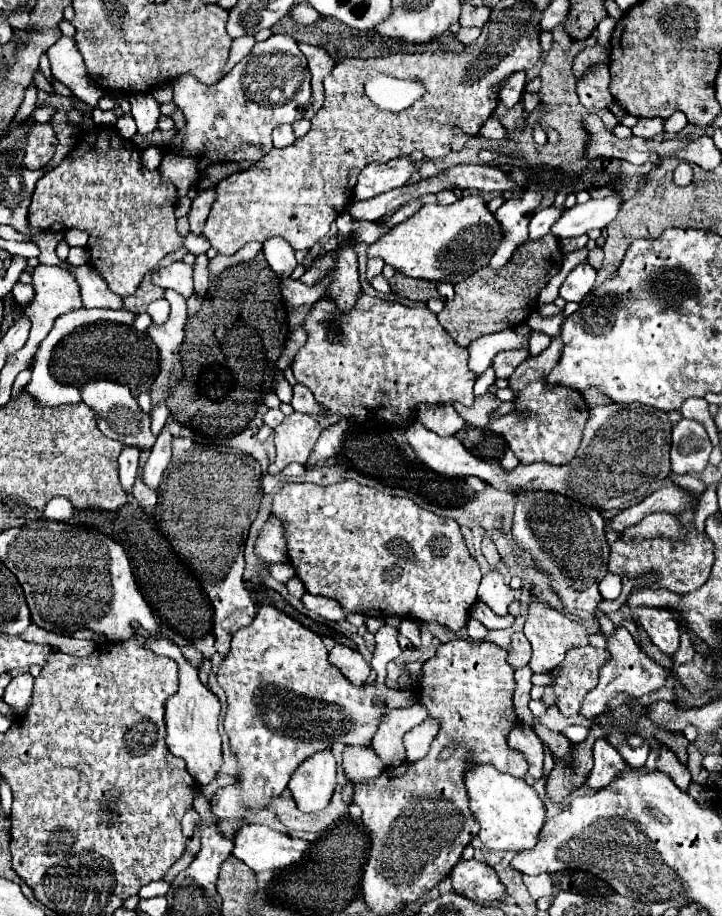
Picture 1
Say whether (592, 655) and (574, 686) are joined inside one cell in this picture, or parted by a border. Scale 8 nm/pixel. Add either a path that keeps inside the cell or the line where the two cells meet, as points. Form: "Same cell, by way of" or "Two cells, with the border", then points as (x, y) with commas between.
Same cell, by way of (580, 665), (577, 680)

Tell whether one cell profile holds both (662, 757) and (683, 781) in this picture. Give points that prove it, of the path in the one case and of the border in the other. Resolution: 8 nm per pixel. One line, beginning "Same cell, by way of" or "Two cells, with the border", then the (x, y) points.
Same cell, by way of (675, 769)

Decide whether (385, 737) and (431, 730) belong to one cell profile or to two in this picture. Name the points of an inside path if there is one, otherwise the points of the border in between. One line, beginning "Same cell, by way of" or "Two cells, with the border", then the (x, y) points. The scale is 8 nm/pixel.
Two cells, with the border (407, 761), (407, 754), (403, 743), (404, 735), (414, 726), (418, 726), (418, 724), (422, 724), (422, 722), (429, 719)

